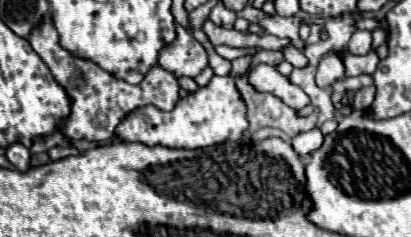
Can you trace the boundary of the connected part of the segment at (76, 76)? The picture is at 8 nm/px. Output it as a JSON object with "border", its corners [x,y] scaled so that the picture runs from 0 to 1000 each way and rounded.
{"border":[[[109,89],[105,105],[95,105],[75,139],[71,181],[85,207],[85,224],[109,257],[109,274],[124,291],[124,308],[144,342],[144,359],[158,367],[163,401],[178,426],[173,485],[148,527],[148,561],[158,561],[178,595],[187,595],[187,586],[265,595],[280,578],[280,536],[314,477],[324,477],[324,460],[372,435],[392,468],[416,468],[436,426],[436,350],[411,300],[401,300],[392,283],[372,283],[338,359],[314,359],[309,342],[294,342],[294,333],[246,300],[246,283],[226,274],[221,257],[187,249],[187,241],[168,232],[158,207],[148,207],[144,148],[124,89]]]}

